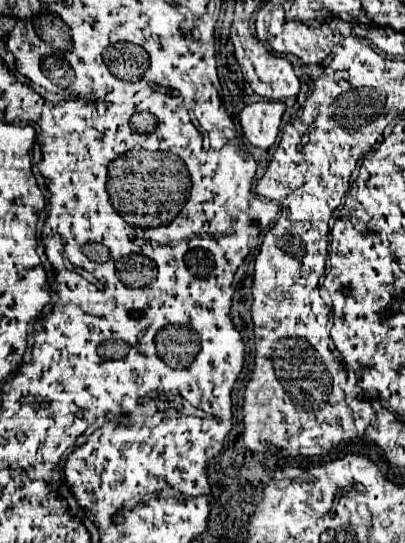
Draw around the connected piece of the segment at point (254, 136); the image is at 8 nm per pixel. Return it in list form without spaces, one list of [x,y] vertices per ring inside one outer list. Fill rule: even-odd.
[[[254,102],[240,112],[240,126],[252,146],[270,148],[278,136],[280,120],[286,106],[284,102]]]

